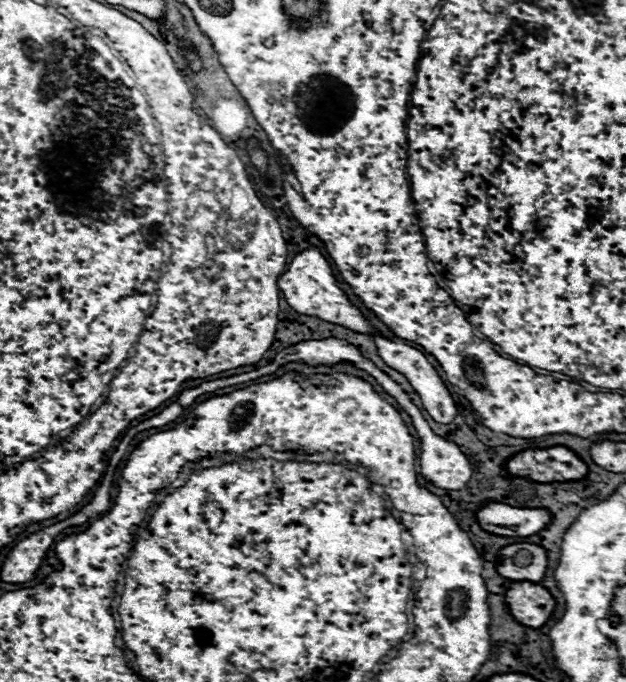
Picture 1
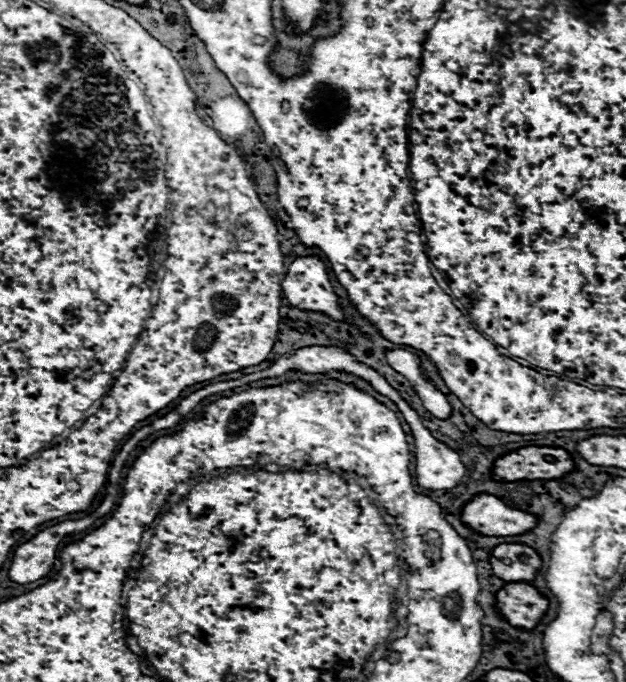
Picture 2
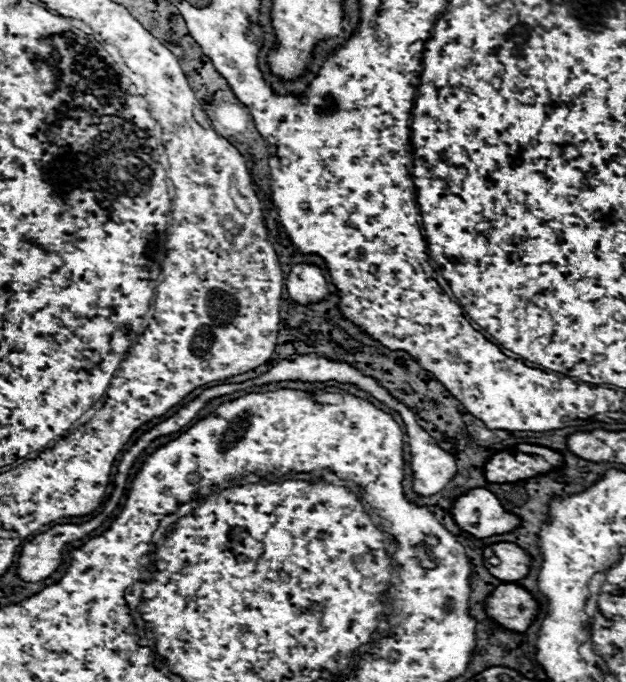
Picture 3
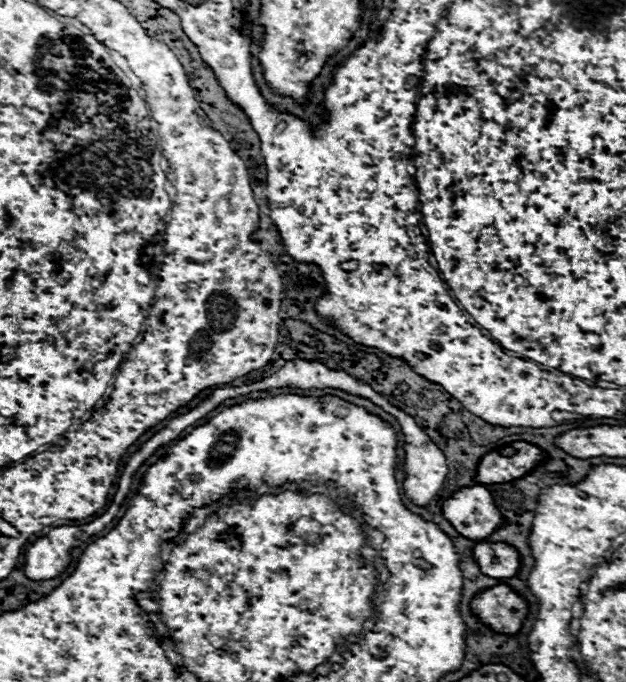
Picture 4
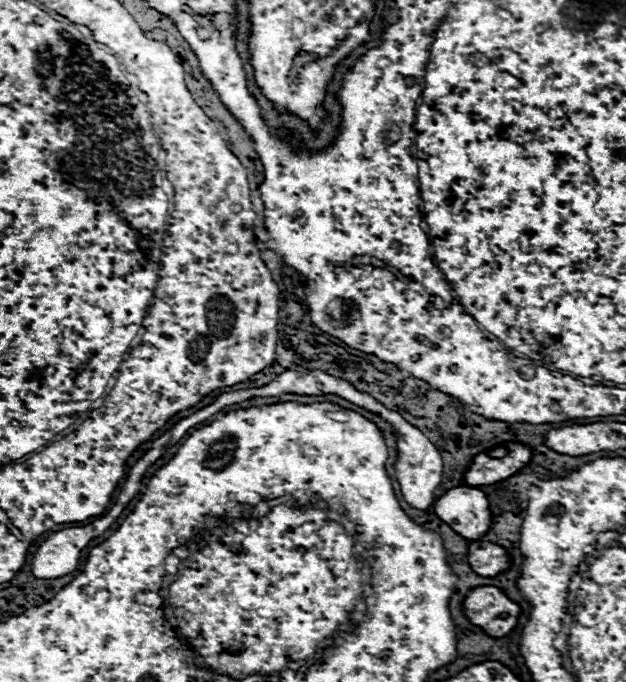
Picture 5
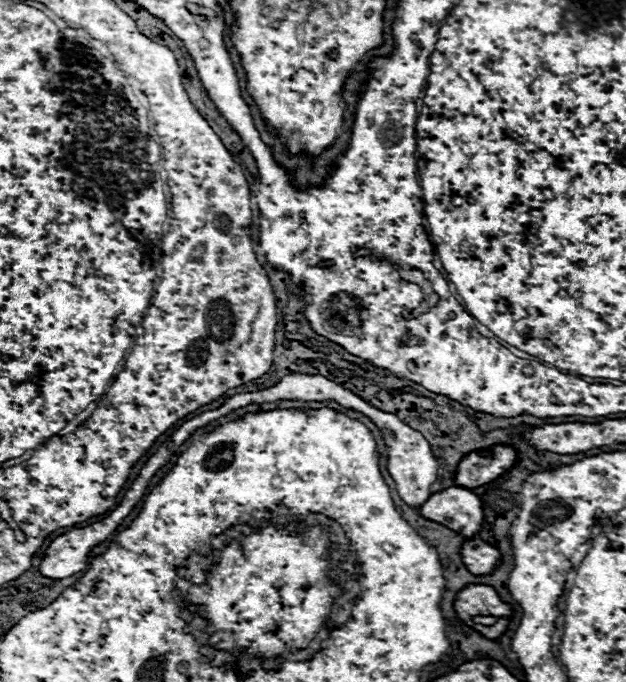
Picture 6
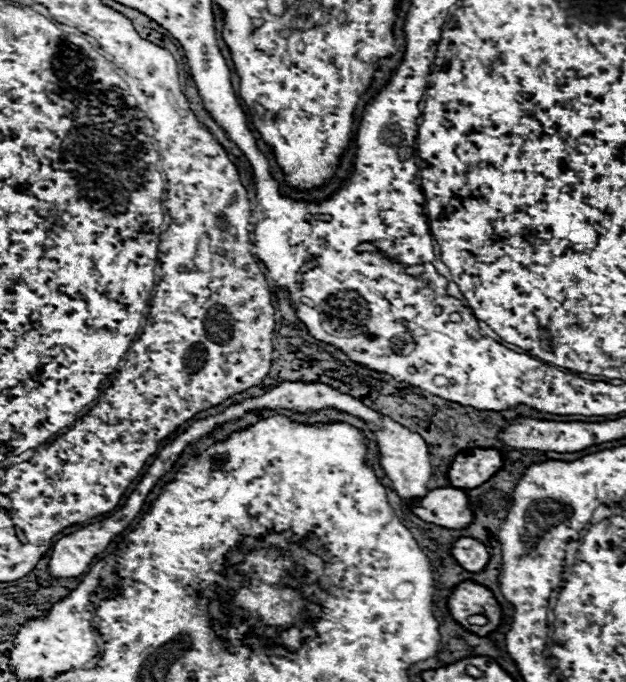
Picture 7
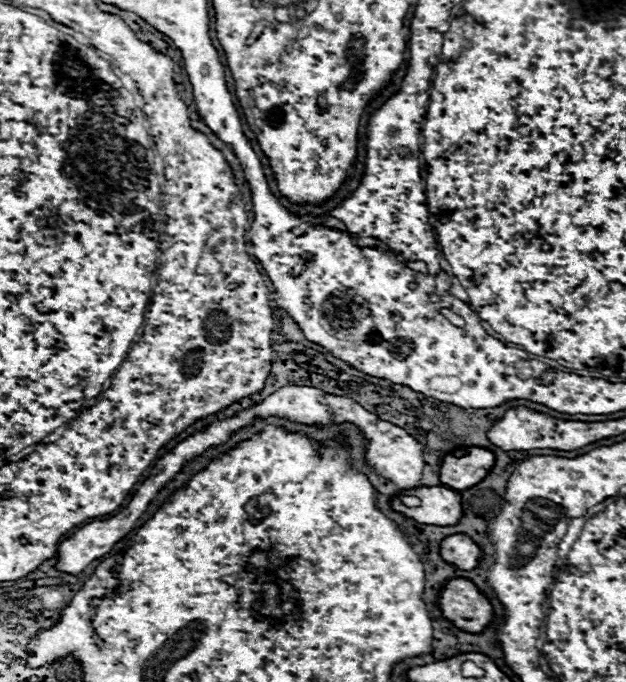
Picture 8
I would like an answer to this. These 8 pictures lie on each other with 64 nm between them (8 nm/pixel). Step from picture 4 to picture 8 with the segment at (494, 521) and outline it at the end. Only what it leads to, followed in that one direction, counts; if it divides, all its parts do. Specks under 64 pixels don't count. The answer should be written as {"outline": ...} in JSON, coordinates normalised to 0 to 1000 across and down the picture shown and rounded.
{"outline":[[[674,713],[668,718],[652,718],[652,724],[668,727],[674,742],[652,745],[636,733],[626,733],[626,745],[642,751],[665,765],[690,765],[696,771],[725,771],[741,757],[738,751],[738,727],[735,721],[712,716],[712,713]]]}

